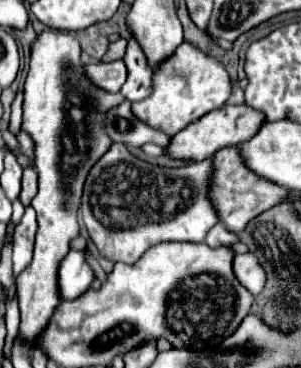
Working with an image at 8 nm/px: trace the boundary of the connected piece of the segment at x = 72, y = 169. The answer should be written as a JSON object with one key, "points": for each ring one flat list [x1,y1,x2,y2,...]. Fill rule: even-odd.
{"points":[[44,31,38,35,38,39,32,45,32,57,30,57,30,73,24,83,24,119,22,129,32,135,36,141,36,169,38,169,38,193,32,199,32,207,38,213,38,233,36,233,36,245,34,245,34,259,32,263,20,273,16,279,18,287,18,303,20,303,20,333,32,343,38,333,42,333,42,325,46,325,46,317,54,313,54,305,58,305,58,265,62,257,70,251,70,241,78,237,78,223,76,223,76,211,78,201,82,197,82,185,86,181,86,173,90,167,106,153,110,147,110,139,106,139,106,133,102,133,102,113,108,107,114,107,122,103,124,97,120,93,100,93,92,85,88,85,84,77,84,65,80,61,80,45,78,41,68,33,54,33],[74,109,80,109,82,119,80,123,74,123,72,113]]}

